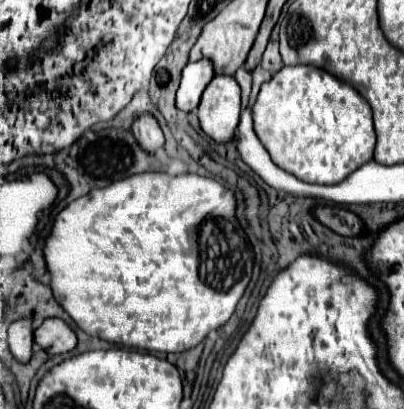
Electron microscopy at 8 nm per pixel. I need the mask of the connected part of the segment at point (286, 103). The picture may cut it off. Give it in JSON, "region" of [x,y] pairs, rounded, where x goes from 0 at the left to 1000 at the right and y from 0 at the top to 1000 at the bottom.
{"region":[[[703,161],[653,200],[624,289],[673,396],[762,450],[837,450],[926,377],[931,328],[911,249],[866,205],[777,161]]]}

